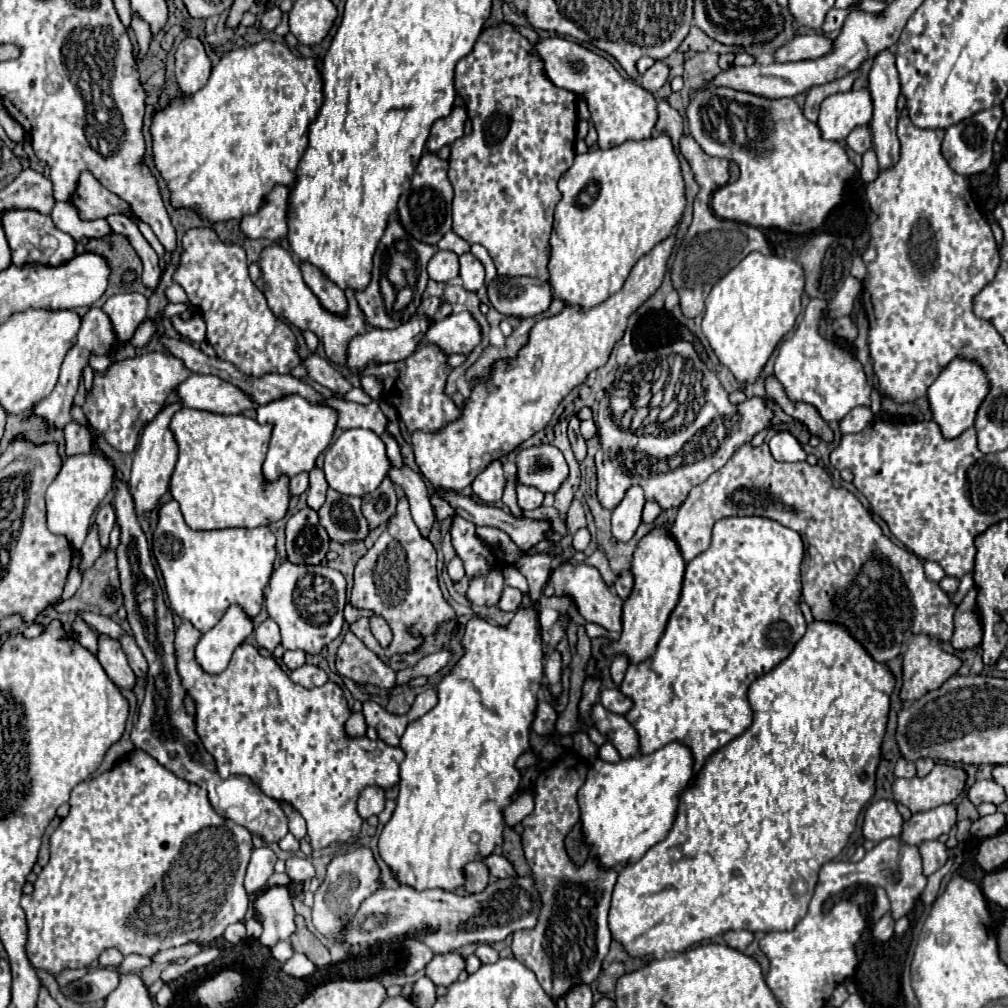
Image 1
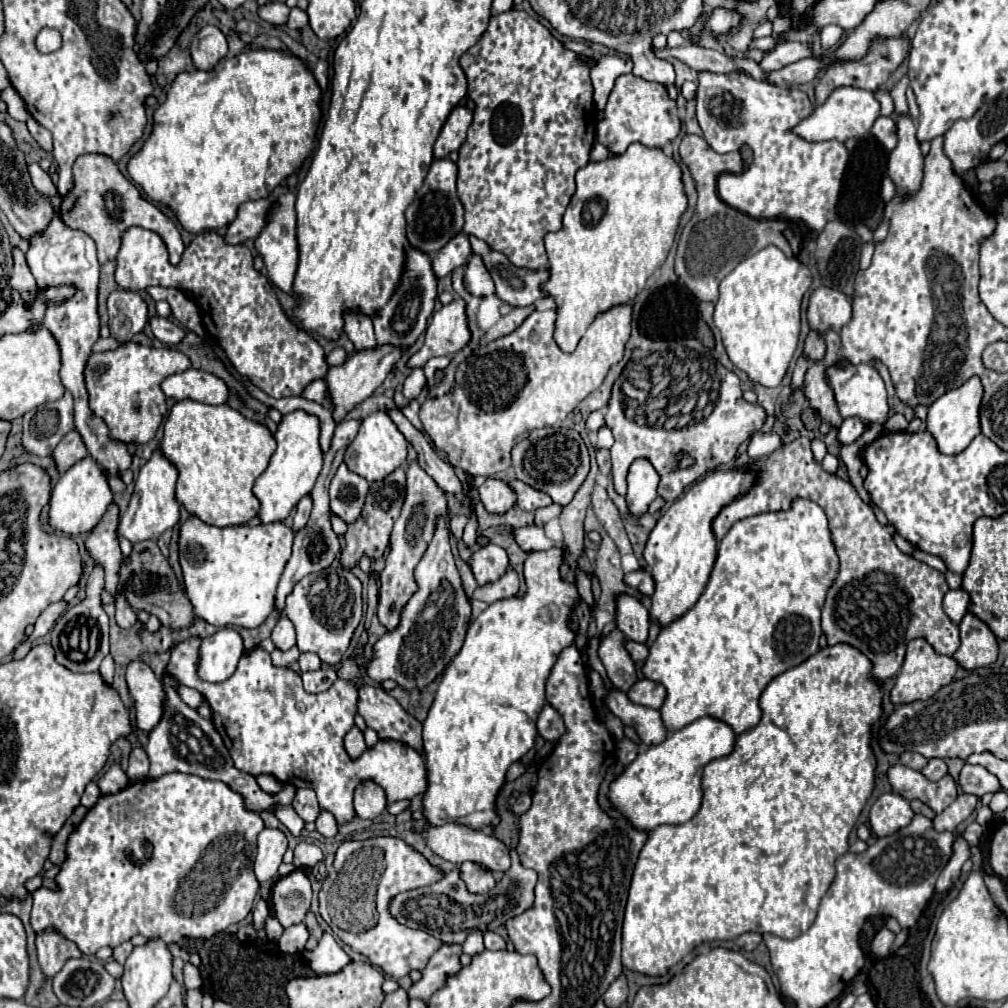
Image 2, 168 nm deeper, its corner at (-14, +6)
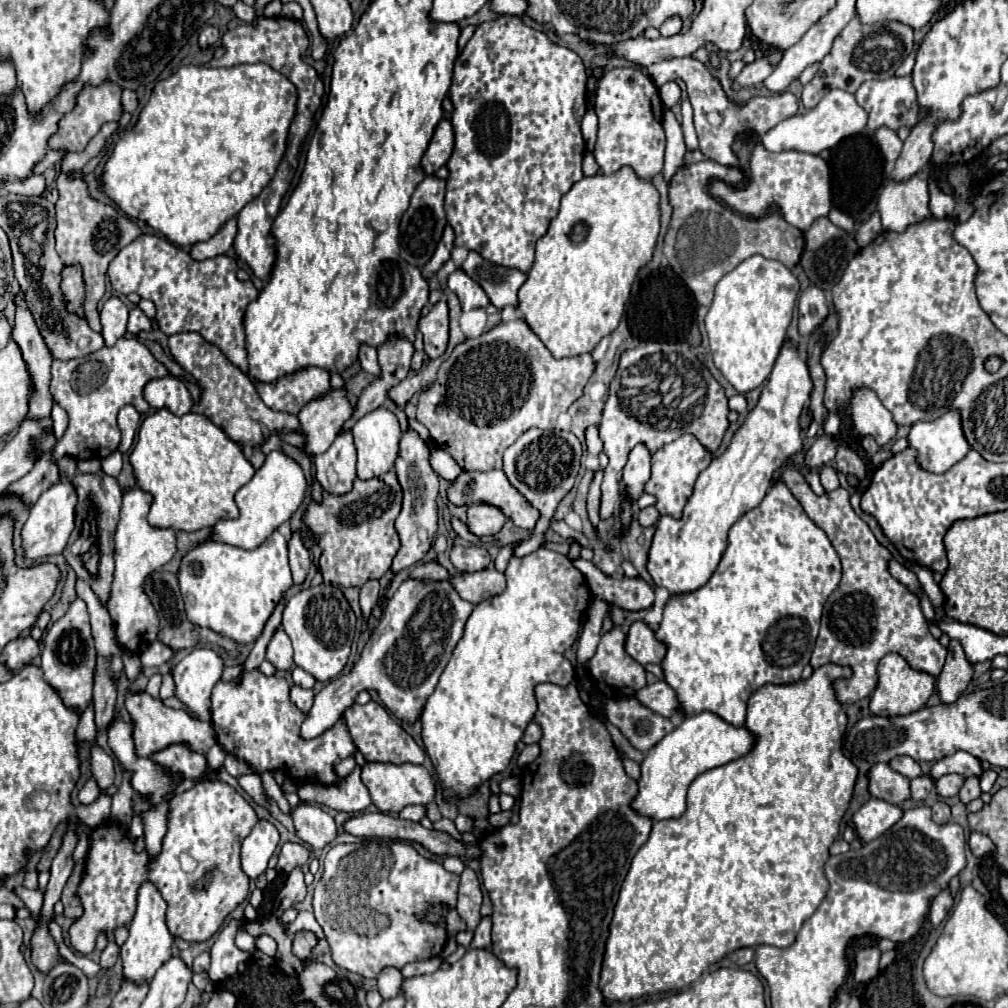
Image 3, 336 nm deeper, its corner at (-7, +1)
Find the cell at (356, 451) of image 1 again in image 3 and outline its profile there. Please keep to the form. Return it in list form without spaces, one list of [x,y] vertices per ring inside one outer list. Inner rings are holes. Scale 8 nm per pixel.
[[[377,408],[359,420],[353,426],[351,434],[357,448],[357,476],[361,480],[381,476],[393,468],[395,458],[399,454],[399,440],[401,440],[401,430],[395,414],[391,414],[387,408]]]

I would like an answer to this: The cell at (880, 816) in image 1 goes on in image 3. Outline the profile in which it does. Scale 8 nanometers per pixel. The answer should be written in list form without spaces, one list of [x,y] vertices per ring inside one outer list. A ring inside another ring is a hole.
[[[871,798],[853,814],[853,824],[855,824],[857,836],[863,842],[871,842],[879,838],[883,832],[887,832],[895,822],[899,822],[901,816],[903,812],[899,806],[889,804],[885,800]]]

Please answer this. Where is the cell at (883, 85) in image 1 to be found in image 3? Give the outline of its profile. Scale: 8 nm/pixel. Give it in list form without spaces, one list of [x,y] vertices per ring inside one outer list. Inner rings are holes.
[[[915,174],[903,184],[887,180],[879,194],[879,214],[883,230],[903,232],[909,224],[929,216],[929,192],[927,180]]]

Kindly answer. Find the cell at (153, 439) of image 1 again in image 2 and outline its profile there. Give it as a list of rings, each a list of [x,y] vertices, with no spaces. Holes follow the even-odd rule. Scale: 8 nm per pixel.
[[[154,451],[152,459],[140,469],[140,473],[134,481],[132,499],[120,519],[120,535],[124,539],[128,539],[132,545],[136,545],[140,541],[148,541],[148,539],[158,541],[158,537],[168,527],[174,527],[180,521],[180,505],[174,499],[176,479],[178,479],[178,471],[174,471],[174,465],[166,459],[162,459],[160,451]]]

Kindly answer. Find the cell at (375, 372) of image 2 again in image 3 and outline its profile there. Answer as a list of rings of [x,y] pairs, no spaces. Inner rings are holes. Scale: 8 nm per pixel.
[[[331,388],[323,400],[311,400],[303,412],[299,412],[301,434],[307,438],[307,452],[319,456],[333,444],[339,428],[351,418],[353,406],[345,388]]]

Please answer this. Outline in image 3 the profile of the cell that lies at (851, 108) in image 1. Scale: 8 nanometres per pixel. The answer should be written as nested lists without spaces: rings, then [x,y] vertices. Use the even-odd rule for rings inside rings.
[[[829,90],[827,96],[809,112],[795,114],[783,122],[779,122],[775,128],[771,128],[763,136],[763,144],[769,152],[781,152],[781,150],[799,150],[799,152],[811,152],[819,154],[823,150],[835,148],[843,138],[861,134],[867,126],[867,112],[857,104],[855,96],[845,90]]]

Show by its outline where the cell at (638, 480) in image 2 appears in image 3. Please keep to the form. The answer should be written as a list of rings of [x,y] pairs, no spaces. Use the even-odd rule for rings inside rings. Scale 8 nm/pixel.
[[[639,444],[631,450],[621,476],[621,490],[627,488],[627,496],[631,496],[633,504],[643,494],[643,484],[647,484],[649,476],[651,476],[651,456],[649,450],[643,444]]]

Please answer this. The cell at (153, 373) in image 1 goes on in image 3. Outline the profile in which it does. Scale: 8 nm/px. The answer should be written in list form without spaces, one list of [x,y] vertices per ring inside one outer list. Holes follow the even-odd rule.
[[[119,338],[115,346],[105,346],[99,352],[93,352],[89,356],[83,358],[75,358],[75,360],[53,360],[51,366],[51,396],[53,400],[67,410],[69,414],[69,426],[65,436],[57,442],[55,450],[53,450],[53,458],[61,460],[65,454],[77,458],[77,460],[103,460],[109,454],[113,454],[119,446],[121,440],[121,432],[117,426],[117,412],[125,406],[125,404],[133,404],[137,408],[137,412],[149,412],[149,404],[143,398],[143,388],[149,380],[153,378],[163,378],[167,376],[167,368],[157,362],[153,358],[153,354],[147,350],[147,346],[143,346],[139,340],[135,338]]]

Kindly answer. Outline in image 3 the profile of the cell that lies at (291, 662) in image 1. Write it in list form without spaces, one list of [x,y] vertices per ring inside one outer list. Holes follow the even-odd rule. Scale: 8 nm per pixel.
[[[295,666],[295,668],[293,668],[293,682],[295,682],[297,686],[301,686],[301,688],[313,688],[315,678],[313,678],[309,672],[305,672],[303,668]]]

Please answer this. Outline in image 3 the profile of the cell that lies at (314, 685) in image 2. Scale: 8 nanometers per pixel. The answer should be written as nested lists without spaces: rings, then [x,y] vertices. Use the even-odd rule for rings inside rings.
[[[293,686],[291,688],[291,702],[303,710],[303,712],[309,712],[311,710],[311,704],[313,704],[313,690],[305,690],[305,688],[299,688],[299,686]]]

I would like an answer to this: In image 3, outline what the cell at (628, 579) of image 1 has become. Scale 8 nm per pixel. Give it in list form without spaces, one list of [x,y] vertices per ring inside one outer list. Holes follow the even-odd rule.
[[[587,560],[573,562],[581,574],[587,578],[587,584],[595,598],[601,598],[609,604],[621,606],[625,610],[641,610],[653,604],[653,588],[643,578],[627,576],[597,576],[597,568]]]

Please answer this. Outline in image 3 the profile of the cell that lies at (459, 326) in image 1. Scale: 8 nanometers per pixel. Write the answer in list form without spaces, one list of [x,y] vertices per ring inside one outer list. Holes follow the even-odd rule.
[[[445,300],[431,306],[429,314],[419,320],[419,330],[423,334],[423,346],[429,358],[439,358],[447,350],[449,342],[449,308]]]

